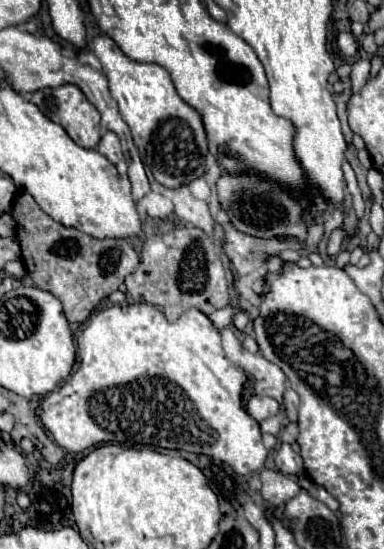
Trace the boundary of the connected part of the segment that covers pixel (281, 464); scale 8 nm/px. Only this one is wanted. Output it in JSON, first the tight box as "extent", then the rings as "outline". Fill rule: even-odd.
{"extent":[276,444,304,474],"outline":[[[282,444],[276,452],[276,468],[282,474],[302,474],[304,466],[302,466],[302,458],[300,454],[296,454],[290,444]]]}

